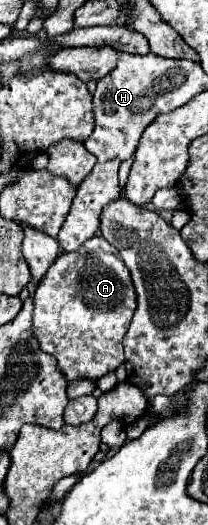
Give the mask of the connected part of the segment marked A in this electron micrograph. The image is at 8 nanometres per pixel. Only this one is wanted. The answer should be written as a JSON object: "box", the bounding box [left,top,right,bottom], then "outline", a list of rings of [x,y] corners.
{"box":[32,236,136,382],"outline":[[[102,236],[86,240],[76,252],[64,252],[50,266],[34,292],[34,318],[32,330],[40,340],[40,348],[58,360],[58,368],[66,374],[68,382],[78,378],[98,380],[116,370],[124,362],[122,338],[128,332],[132,314],[136,310],[136,292],[130,272],[122,262],[118,250]]]}

